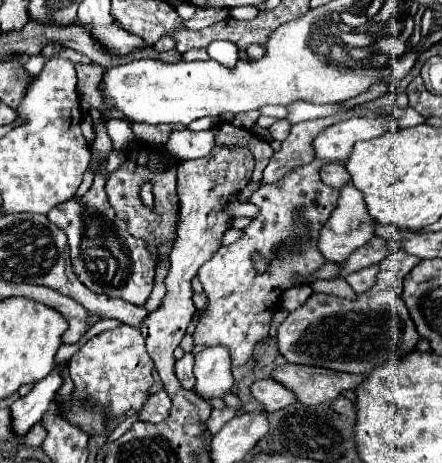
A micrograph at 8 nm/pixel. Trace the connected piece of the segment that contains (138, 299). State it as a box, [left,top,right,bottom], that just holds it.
[47,174,157,306]

